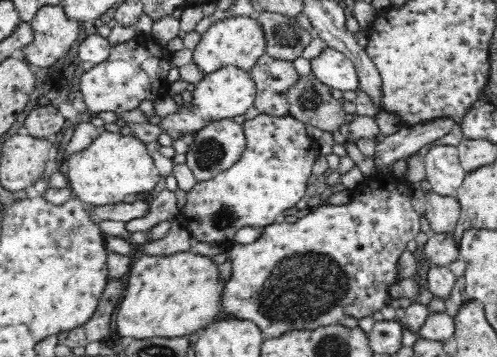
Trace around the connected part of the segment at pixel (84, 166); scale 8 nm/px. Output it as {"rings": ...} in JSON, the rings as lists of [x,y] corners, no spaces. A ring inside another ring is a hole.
{"rings":[[[100,129],[98,137],[86,149],[70,155],[66,175],[72,196],[95,206],[120,203],[126,195],[154,189],[160,181],[160,172],[145,141],[106,129]]]}

